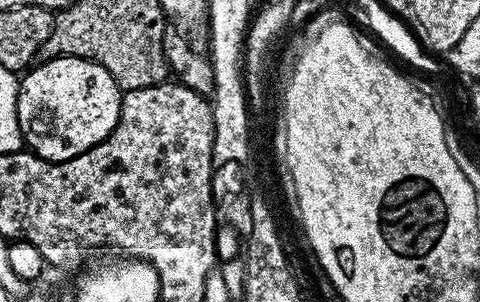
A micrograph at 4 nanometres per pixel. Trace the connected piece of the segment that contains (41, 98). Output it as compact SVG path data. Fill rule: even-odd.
M73 56L45 60L29 67L19 86L16 109L20 133L27 151L44 160L69 160L90 150L106 139L120 117L122 89L92 60Z

